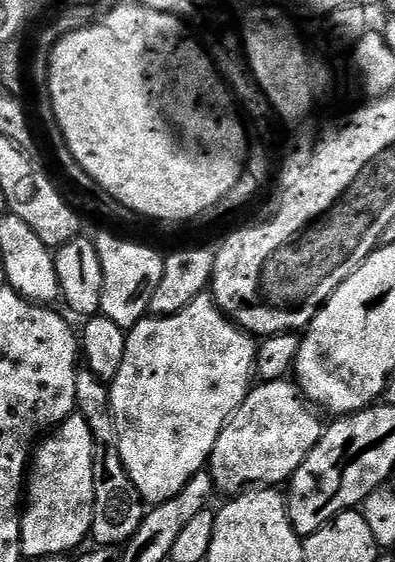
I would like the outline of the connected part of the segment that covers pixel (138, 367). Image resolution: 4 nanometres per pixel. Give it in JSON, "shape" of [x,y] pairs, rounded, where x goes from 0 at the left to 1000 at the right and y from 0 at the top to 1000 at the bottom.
{"shape":[[[524,521],[478,536],[448,557],[375,564],[322,589],[316,637],[296,671],[276,681],[281,733],[316,842],[327,842],[327,856],[357,877],[365,897],[448,884],[473,858],[527,829],[559,763],[641,687],[648,616],[648,605],[595,580]]]}

